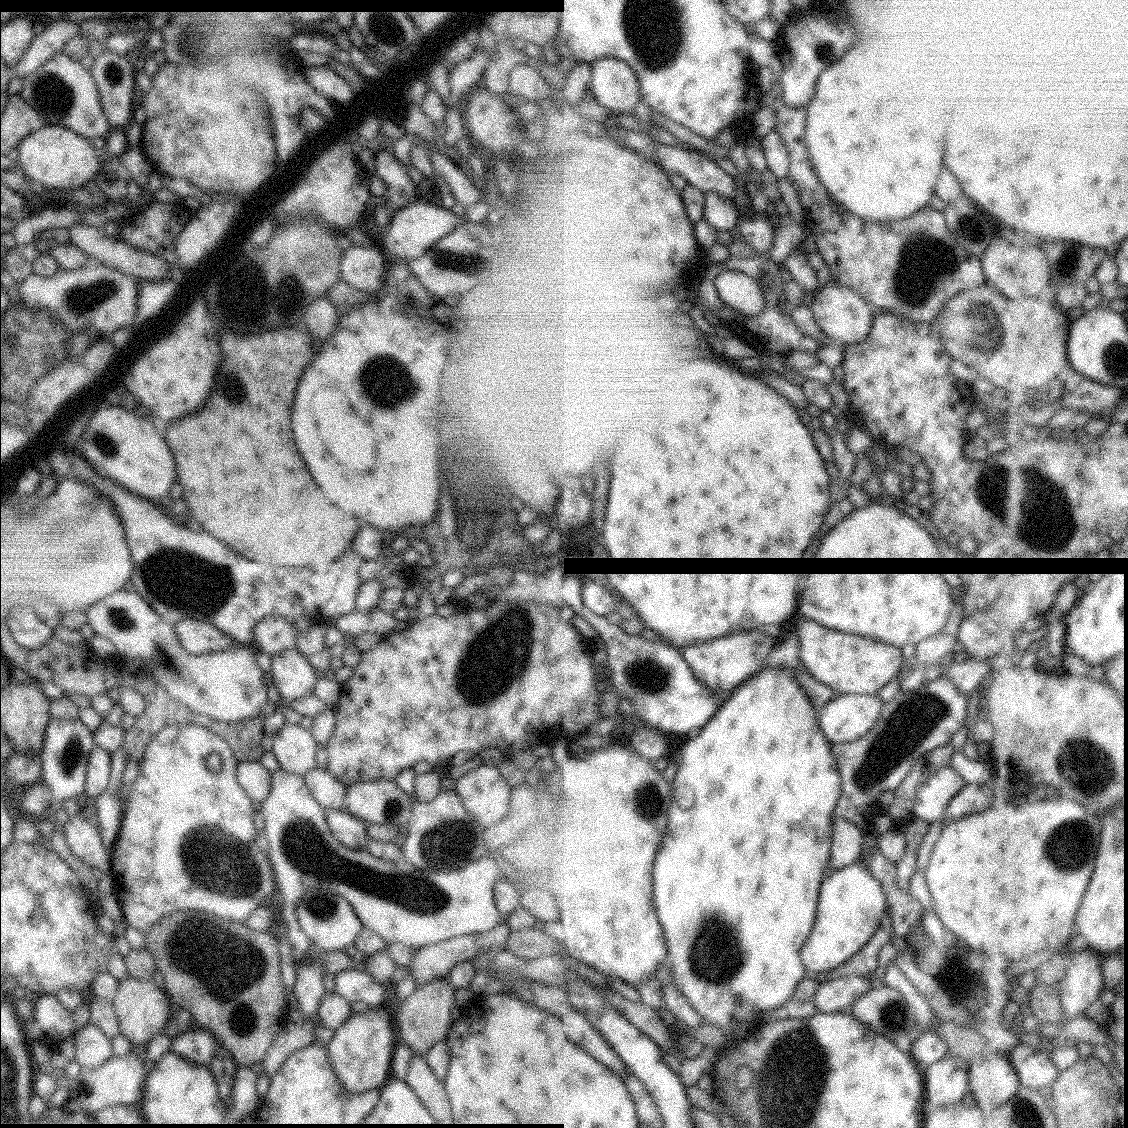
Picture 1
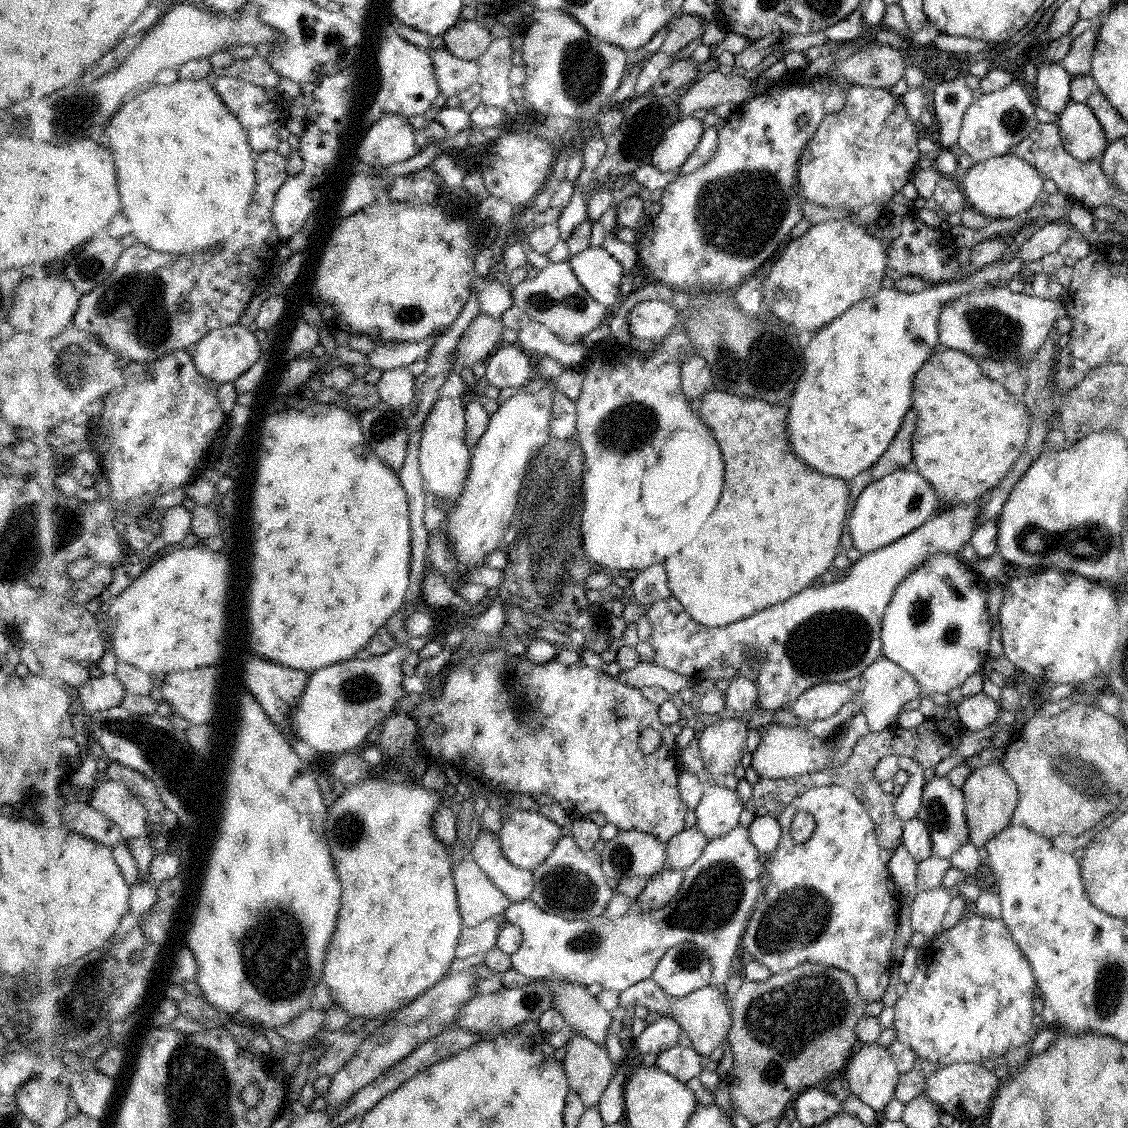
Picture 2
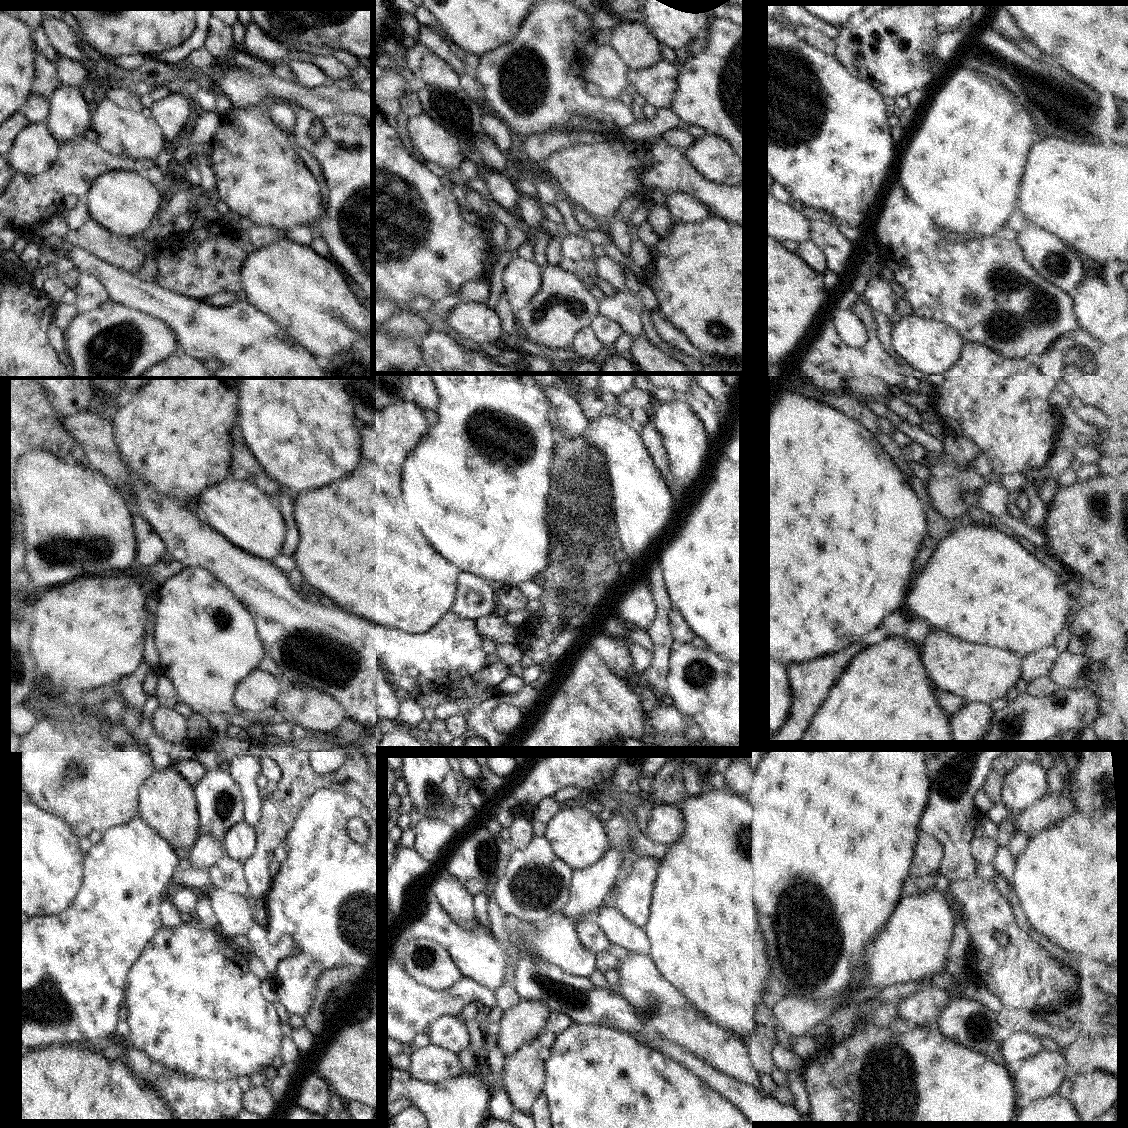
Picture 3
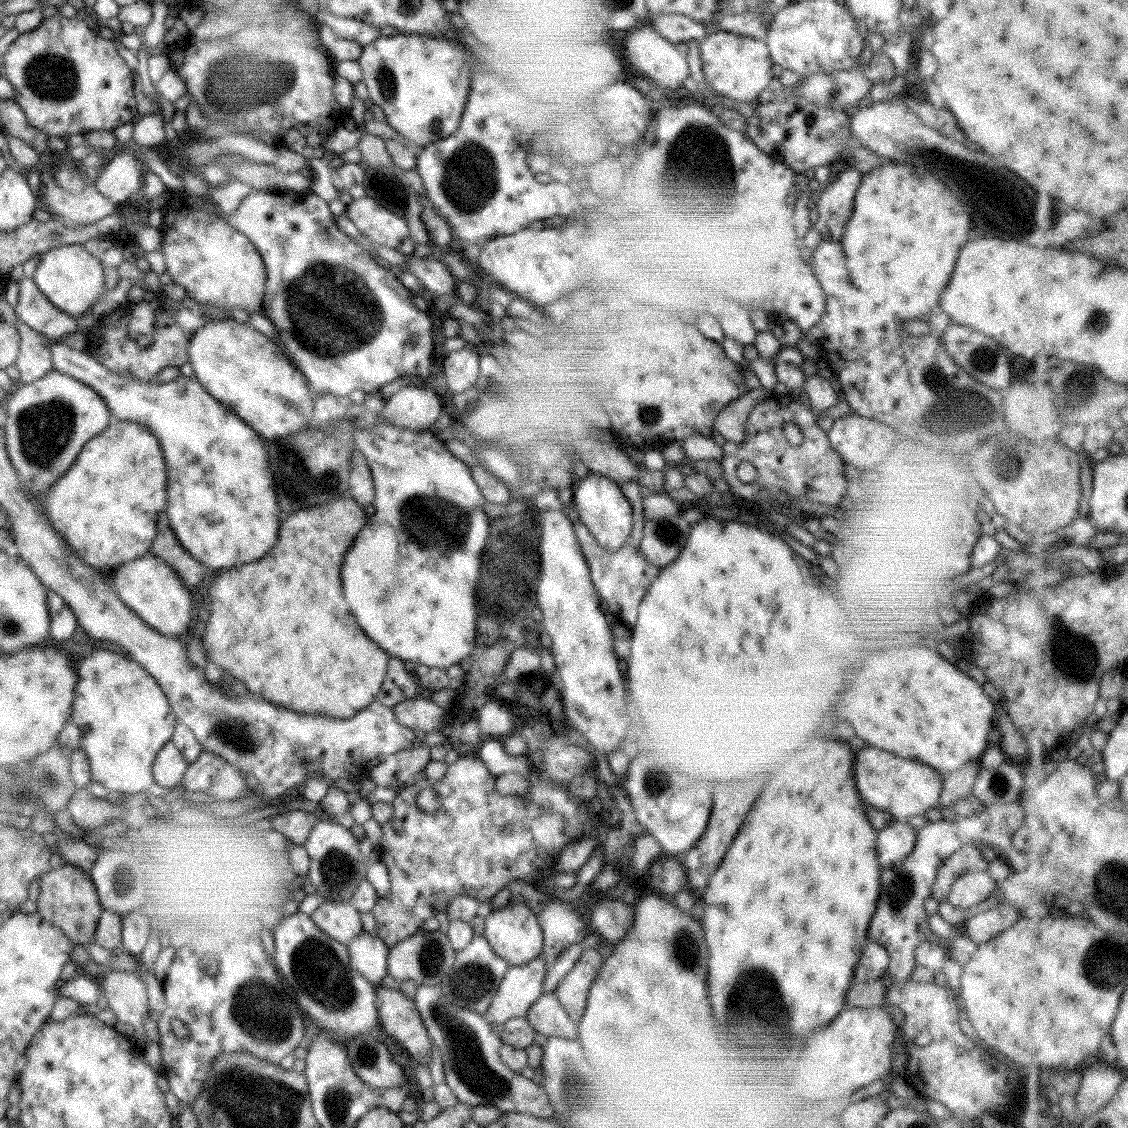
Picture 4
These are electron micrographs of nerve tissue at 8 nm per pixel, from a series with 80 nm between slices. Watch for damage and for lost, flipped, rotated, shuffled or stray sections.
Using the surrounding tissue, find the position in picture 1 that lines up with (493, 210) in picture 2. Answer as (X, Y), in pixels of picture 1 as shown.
(522, 172)

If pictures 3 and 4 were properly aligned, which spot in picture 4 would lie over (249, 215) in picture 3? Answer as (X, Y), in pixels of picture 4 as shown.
(189, 288)

